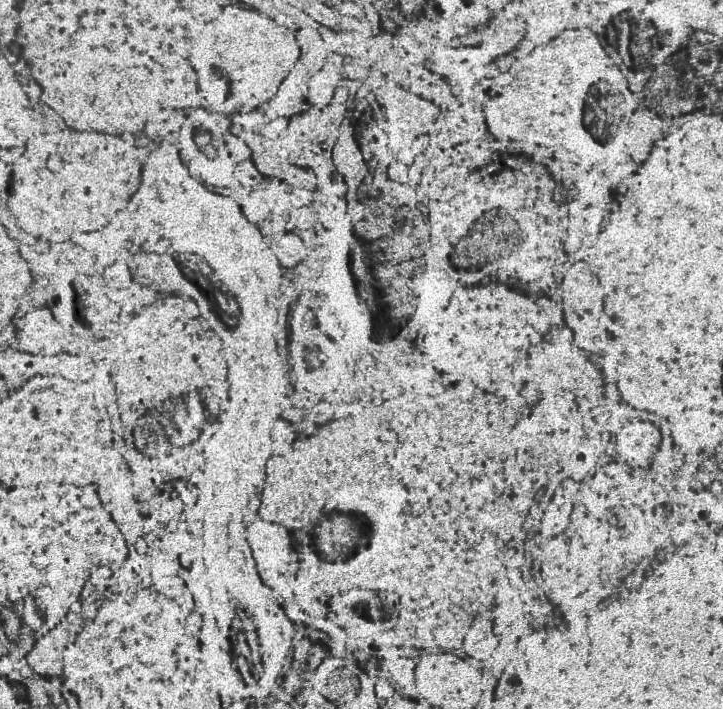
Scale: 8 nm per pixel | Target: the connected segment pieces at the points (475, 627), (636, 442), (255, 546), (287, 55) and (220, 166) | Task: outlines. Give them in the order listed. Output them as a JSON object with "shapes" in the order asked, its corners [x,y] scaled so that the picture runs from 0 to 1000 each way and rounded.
{"shapes":[[[[671,862],[654,876],[638,918],[646,927],[674,932],[682,924],[685,913],[687,913],[687,896],[682,893],[682,879],[679,879],[679,870],[676,870],[676,862]]],[[[881,597],[881,599],[870,599],[862,608],[867,611],[853,625],[859,653],[870,656],[873,661],[898,656],[900,647],[909,645],[914,630],[914,616],[909,605],[898,597]]],[[[350,735],[342,743],[342,769],[350,783],[350,797],[353,808],[361,819],[364,828],[375,834],[375,839],[389,850],[400,853],[402,839],[405,839],[405,822],[408,822],[408,808],[411,808],[411,783],[402,772],[402,755],[397,749],[389,749],[383,740],[375,738],[361,738]]],[[[311,10],[308,21],[281,35],[264,58],[261,94],[272,106],[275,134],[308,162],[350,157],[383,131],[386,117],[414,86],[411,48],[391,27],[391,10],[367,18],[344,10]]],[[[278,154],[261,157],[261,171],[248,188],[245,216],[256,227],[259,241],[267,247],[275,247],[281,258],[297,261],[297,264],[320,264],[322,261],[325,227],[317,221],[317,213],[311,207],[311,185],[300,176],[300,171],[295,168],[295,162],[289,157],[278,157]]]]}

